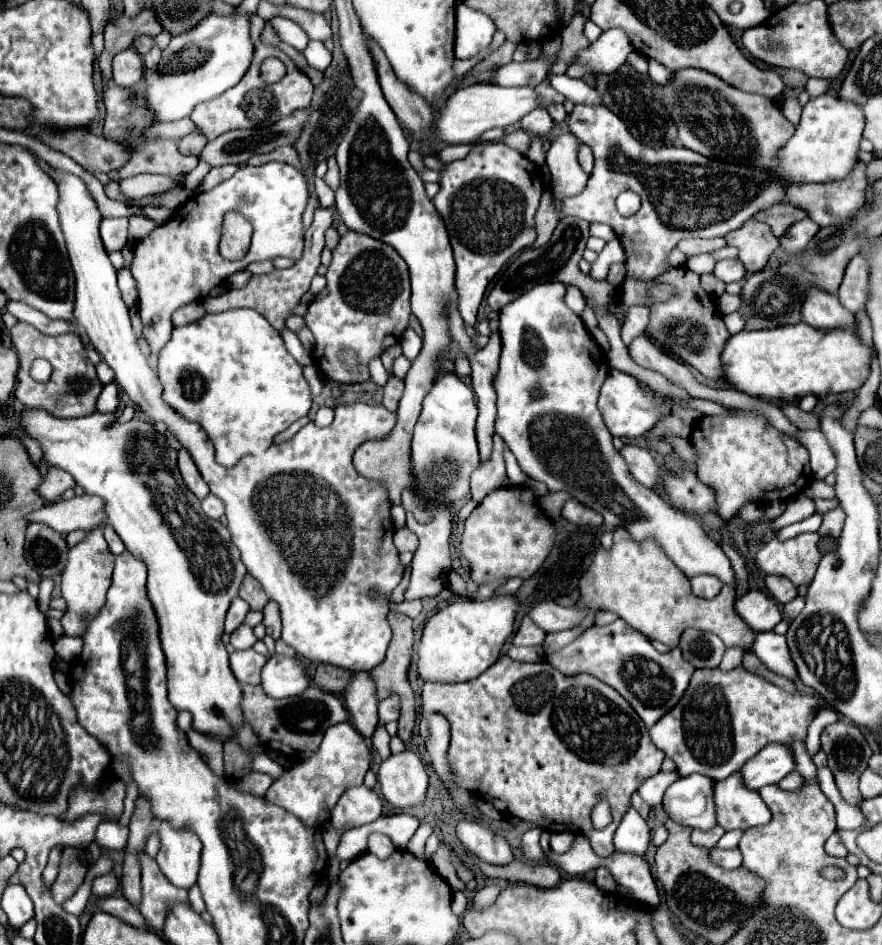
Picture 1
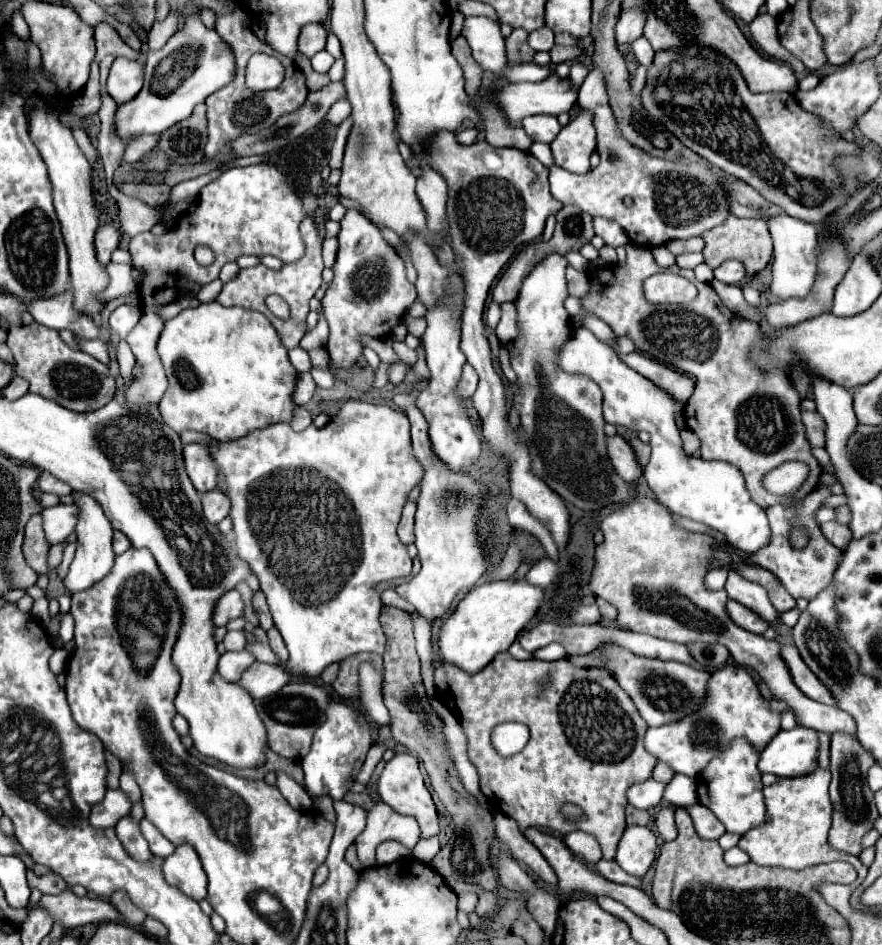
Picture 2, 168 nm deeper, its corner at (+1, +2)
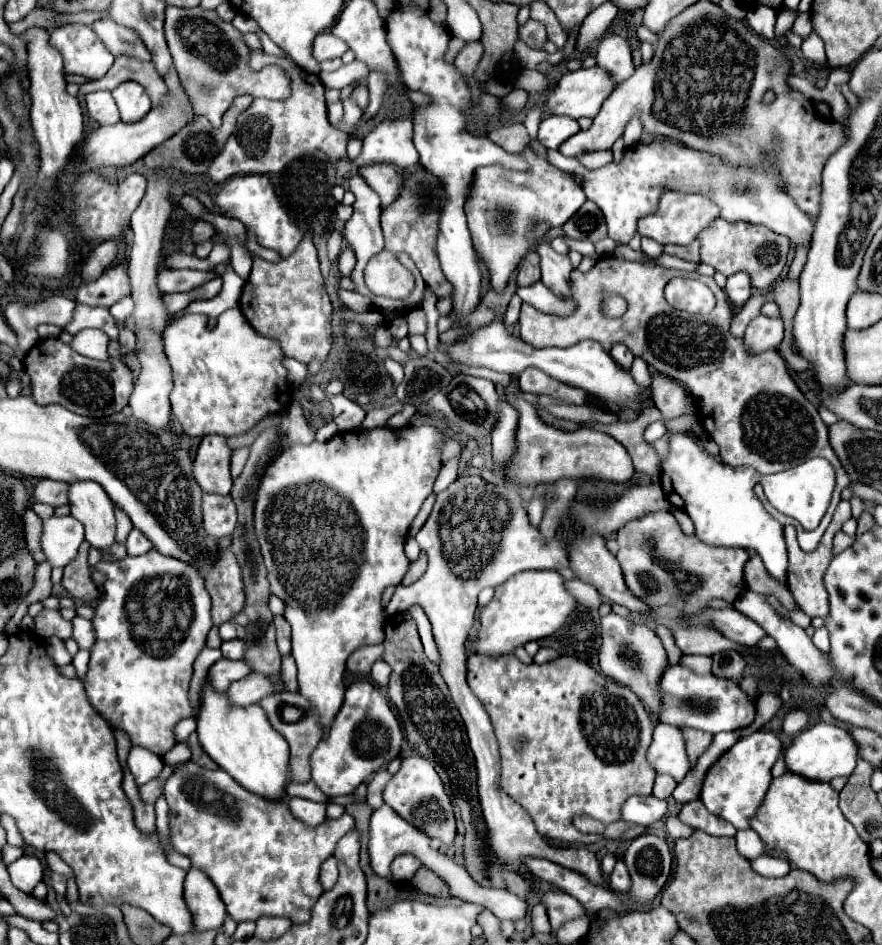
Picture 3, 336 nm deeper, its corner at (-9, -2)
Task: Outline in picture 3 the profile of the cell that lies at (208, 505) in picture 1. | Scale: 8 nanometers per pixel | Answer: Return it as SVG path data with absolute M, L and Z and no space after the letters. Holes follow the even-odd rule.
M204 494L202 496L202 526L208 536L224 538L236 528L236 504L230 496Z

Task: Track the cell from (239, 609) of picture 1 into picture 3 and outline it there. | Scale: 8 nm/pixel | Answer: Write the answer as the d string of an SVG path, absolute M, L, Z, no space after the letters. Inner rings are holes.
M230 550L220 552L204 580L212 598L212 622L216 626L230 622L244 608L244 584L234 554Z

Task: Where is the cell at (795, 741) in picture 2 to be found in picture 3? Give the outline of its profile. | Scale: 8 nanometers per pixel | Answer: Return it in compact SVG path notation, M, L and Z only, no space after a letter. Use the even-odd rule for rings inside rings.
M818 722L798 734L798 738L786 748L784 758L786 758L786 766L792 772L810 780L828 782L836 776L850 776L856 768L856 760L860 758L860 752L856 740L852 738L852 734L848 734L848 730L828 722Z

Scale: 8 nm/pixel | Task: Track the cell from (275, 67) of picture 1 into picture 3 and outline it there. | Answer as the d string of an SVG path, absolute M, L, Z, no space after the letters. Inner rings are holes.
M166 6L164 34L182 86L194 102L196 116L206 116L214 128L222 124L222 116L236 96L252 94L256 98L284 100L290 94L290 82L284 70L276 70L274 66L260 72L250 70L250 48L246 46L242 32L236 30L232 22L220 20L216 10L204 10L200 6Z

